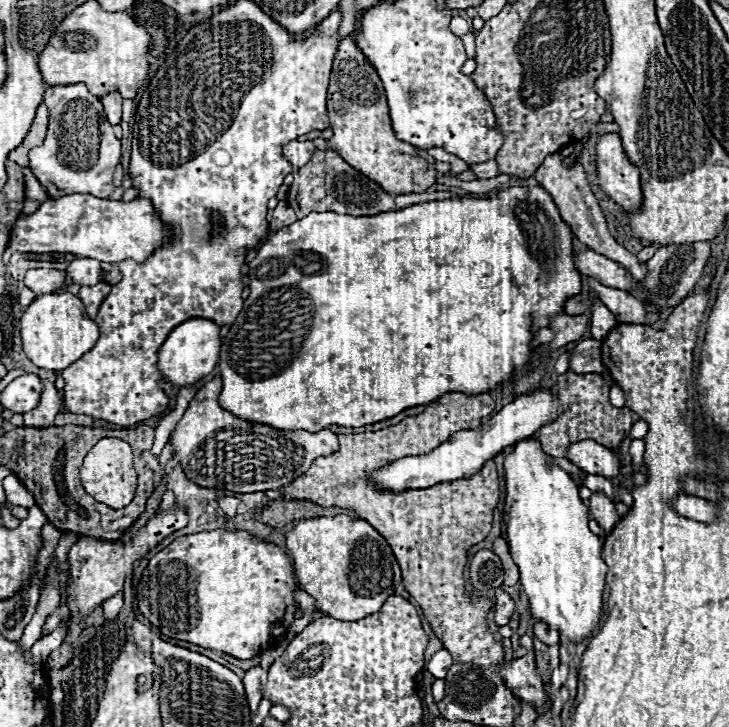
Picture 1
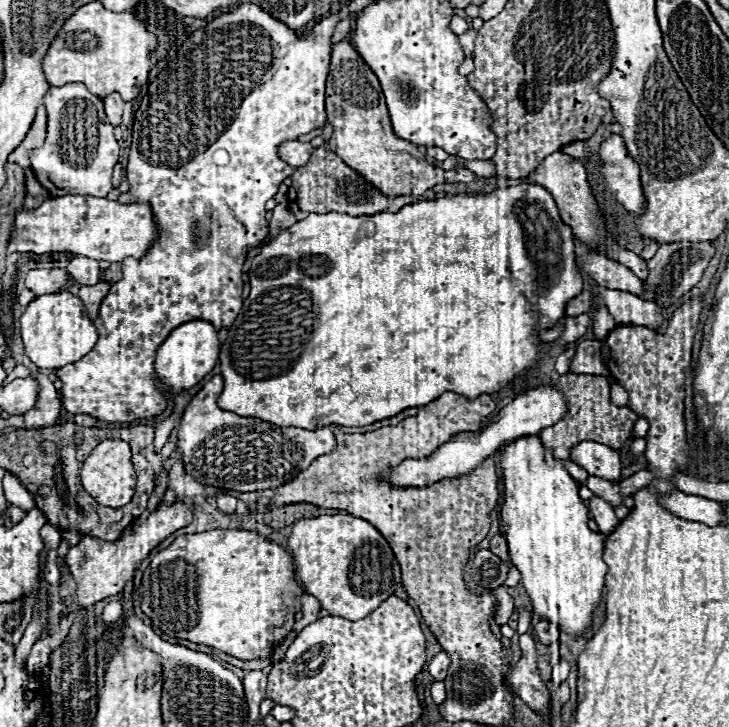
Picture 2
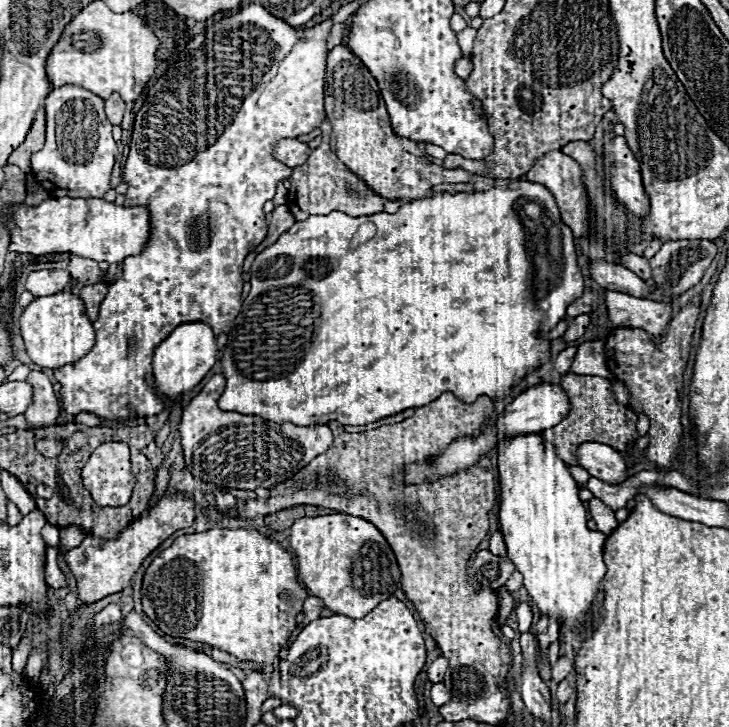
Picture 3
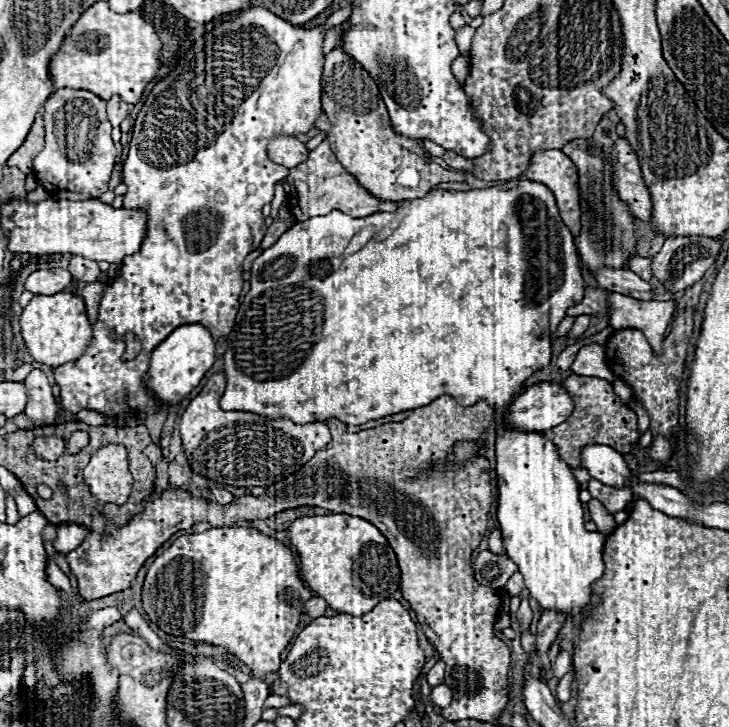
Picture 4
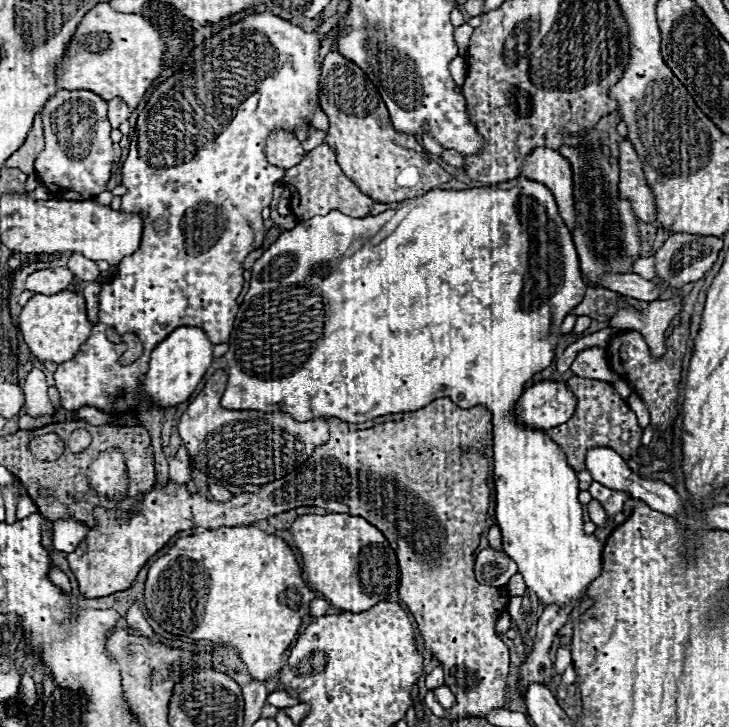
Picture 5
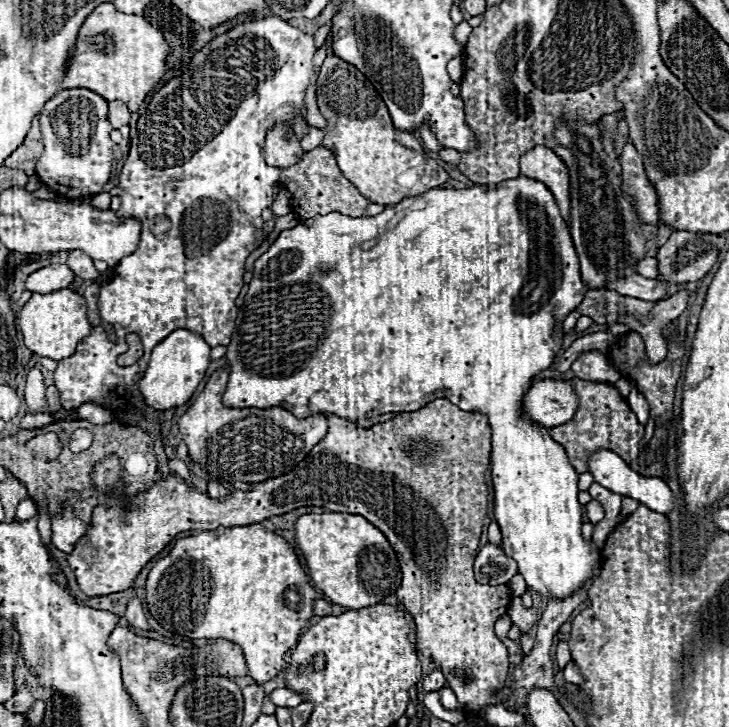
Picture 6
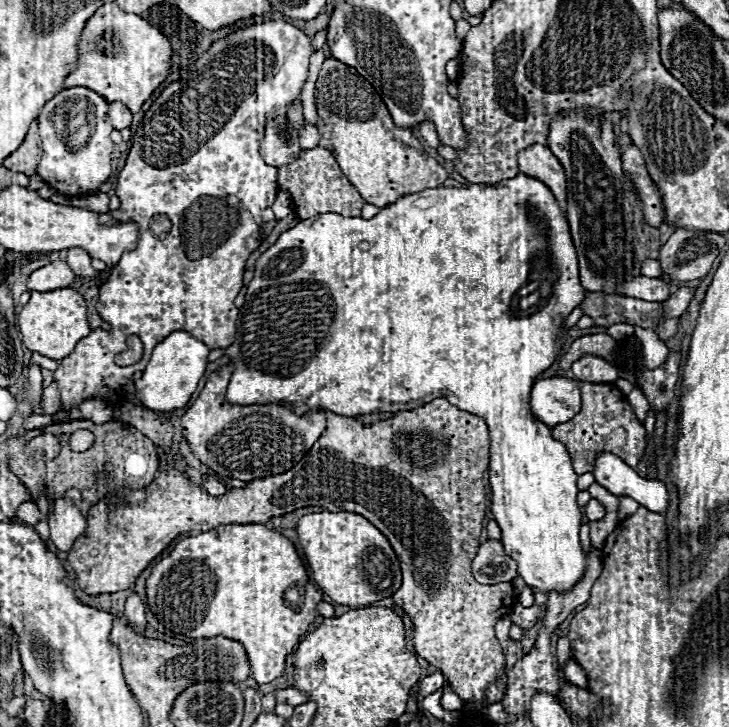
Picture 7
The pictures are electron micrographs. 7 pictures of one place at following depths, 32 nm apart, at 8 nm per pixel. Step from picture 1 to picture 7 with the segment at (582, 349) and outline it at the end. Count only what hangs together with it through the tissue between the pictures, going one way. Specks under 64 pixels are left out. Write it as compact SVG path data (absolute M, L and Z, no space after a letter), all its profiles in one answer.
M586 354L580 360L576 360L572 364L572 372L578 380L596 380L596 384L600 384L600 380L608 384L620 378L618 370L612 364L608 364L602 356L596 356L596 354Z

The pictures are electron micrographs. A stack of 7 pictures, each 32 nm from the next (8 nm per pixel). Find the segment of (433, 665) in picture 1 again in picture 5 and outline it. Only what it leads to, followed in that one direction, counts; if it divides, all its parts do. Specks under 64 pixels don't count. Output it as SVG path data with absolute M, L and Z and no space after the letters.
M438 664L436 668L432 668L432 672L426 676L426 686L428 686L428 690L434 690L434 688L438 688L438 686L442 686L444 684L444 672L442 672L442 666Z

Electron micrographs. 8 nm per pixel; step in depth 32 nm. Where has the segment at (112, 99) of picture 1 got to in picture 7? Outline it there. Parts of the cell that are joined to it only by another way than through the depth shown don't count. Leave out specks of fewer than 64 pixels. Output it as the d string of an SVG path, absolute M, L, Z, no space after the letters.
M116 102L116 104L110 104L110 112L108 112L108 118L112 122L112 126L116 130L122 130L122 128L128 128L130 122L132 122L132 114L128 112L128 108L124 108L124 104Z

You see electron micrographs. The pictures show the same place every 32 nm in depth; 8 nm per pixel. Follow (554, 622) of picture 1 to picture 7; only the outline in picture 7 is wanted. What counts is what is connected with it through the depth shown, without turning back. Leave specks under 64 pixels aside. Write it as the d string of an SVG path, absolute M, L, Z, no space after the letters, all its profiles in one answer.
M518 174L516 178L508 178L508 180L502 180L498 182L496 186L488 186L488 184L470 184L466 188L428 188L424 192L418 192L418 194L408 194L408 196L402 196L396 204L390 204L386 206L380 214L376 214L374 218L346 218L346 216L340 216L340 214L324 214L324 216L314 216L314 218L308 218L308 220L302 220L298 222L294 228L286 230L280 234L280 238L258 258L256 262L256 270L254 270L254 278L252 282L248 284L248 292L246 292L246 302L244 306L240 308L240 316L238 316L238 322L236 322L236 334L234 334L234 342L226 348L226 354L230 358L230 362L234 364L234 372L232 372L232 378L230 378L230 384L228 384L228 392L226 392L226 402L228 404L238 404L238 406L252 406L252 404L258 404L258 406L264 406L264 404L280 404L280 406L286 406L290 408L292 412L296 412L298 416L304 416L312 410L328 410L328 412L334 412L338 416L348 416L348 418L360 418L364 414L384 414L384 412L400 412L400 410L412 410L412 408L418 408L418 406L424 406L436 398L448 398L454 406L458 406L460 410L466 410L470 414L476 414L476 416L482 416L486 418L486 424L490 428L490 486L492 486L492 514L496 518L496 522L500 524L500 530L502 530L502 544L504 544L504 550L508 552L508 556L512 556L516 562L518 562L518 574L526 580L528 586L532 586L534 590L540 590L544 594L550 594L550 590L554 592L568 592L572 590L586 574L586 568L588 568L588 554L590 550L584 550L582 544L580 544L580 526L582 526L582 514L580 514L580 506L576 502L576 494L578 494L578 488L576 488L576 478L578 474L574 472L572 468L572 462L570 462L570 456L566 452L566 446L558 440L552 438L550 434L550 428L546 424L542 424L540 420L536 420L530 410L528 410L528 394L532 390L532 384L536 380L538 374L542 374L554 360L556 356L560 354L562 346L564 346L564 340L568 336L568 332L564 330L564 318L568 318L568 314L584 300L584 288L580 284L580 276L578 276L578 258L576 258L576 250L574 250L574 244L572 244L572 238L570 238L570 230L568 230L568 222L566 218L562 216L560 212L560 206L556 202L556 198L552 196L552 192L536 178L528 178L524 174Z

